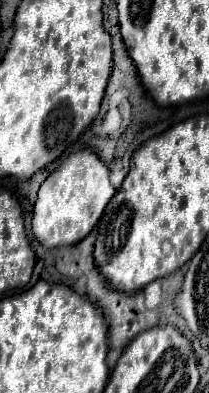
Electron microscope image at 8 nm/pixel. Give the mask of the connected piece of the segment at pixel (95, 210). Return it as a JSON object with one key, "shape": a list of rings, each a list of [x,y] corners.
{"shape":[[[85,149],[71,153],[39,187],[33,207],[33,235],[45,247],[73,245],[85,239],[115,195],[115,187],[111,185],[109,175],[109,167],[93,151]]]}

